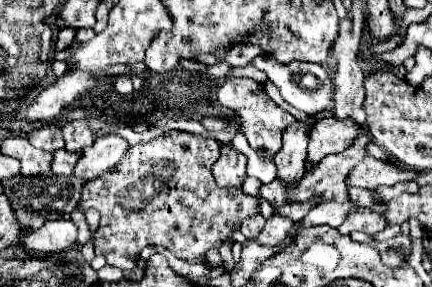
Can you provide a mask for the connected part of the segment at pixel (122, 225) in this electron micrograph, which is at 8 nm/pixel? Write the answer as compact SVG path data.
M165 131L149 143L131 147L123 161L111 167L105 175L85 183L79 209L85 213L95 209L101 215L99 227L93 231L95 255L103 255L111 267L131 271L137 267L137 259L143 247L161 245L173 251L179 259L189 263L203 263L209 249L219 249L233 231L239 231L243 219L259 211L259 197L239 193L217 191L211 177L211 165L219 159L219 143L215 139L195 137L185 131Z

